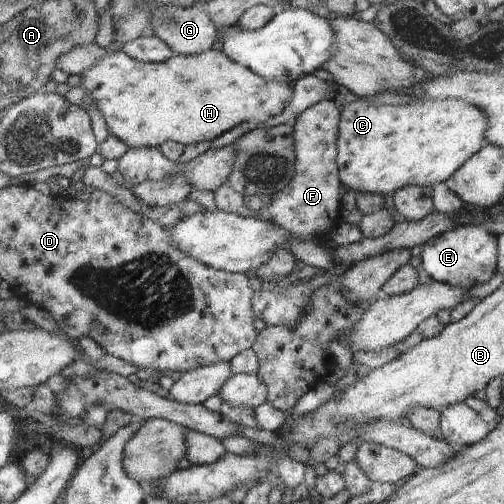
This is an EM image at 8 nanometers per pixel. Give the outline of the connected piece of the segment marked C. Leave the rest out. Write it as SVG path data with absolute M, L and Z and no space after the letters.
M444 98L423 102L409 101L406 104L375 104L371 100L351 100L340 106L337 126L336 157L337 174L341 189L350 188L354 194L377 194L392 197L403 186L431 187L445 182L470 156L487 145L485 140L485 116L473 104L463 100Z

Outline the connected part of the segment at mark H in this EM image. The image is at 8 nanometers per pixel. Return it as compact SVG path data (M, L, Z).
M212 48L193 55L175 55L164 63L140 61L124 52L114 52L97 66L80 76L81 86L97 102L109 134L117 136L133 148L160 148L167 141L185 146L213 140L242 122L263 122L267 116L277 116L292 97L292 83L285 78L261 78L243 65L235 64L225 54Z

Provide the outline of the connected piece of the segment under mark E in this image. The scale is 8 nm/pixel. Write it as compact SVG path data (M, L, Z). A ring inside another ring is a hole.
M457 225L453 229L442 232L422 244L420 252L420 267L427 272L427 276L435 282L459 286L459 288L473 288L487 282L496 272L497 246L496 235L488 233L476 225Z

